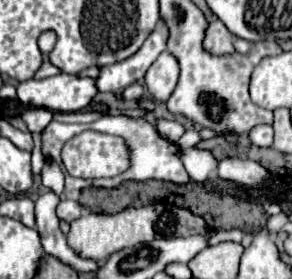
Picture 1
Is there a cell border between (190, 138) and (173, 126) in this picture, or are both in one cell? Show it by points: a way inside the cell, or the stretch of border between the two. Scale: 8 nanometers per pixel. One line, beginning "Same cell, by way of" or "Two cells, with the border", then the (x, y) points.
Two cells, with the border (176, 143), (184, 135), (187, 127)

